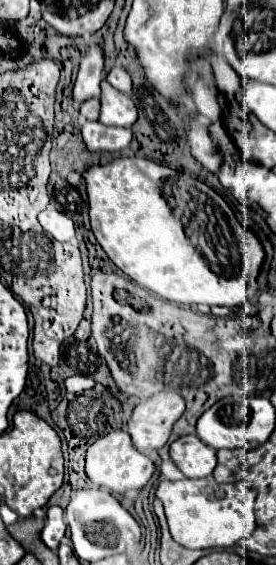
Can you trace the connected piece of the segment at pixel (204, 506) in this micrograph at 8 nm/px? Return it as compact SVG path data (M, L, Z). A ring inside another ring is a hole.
M181 479L161 481L157 497L161 499L173 539L187 549L237 547L241 539L255 531L253 501L257 491L241 483L219 485L215 479Z

